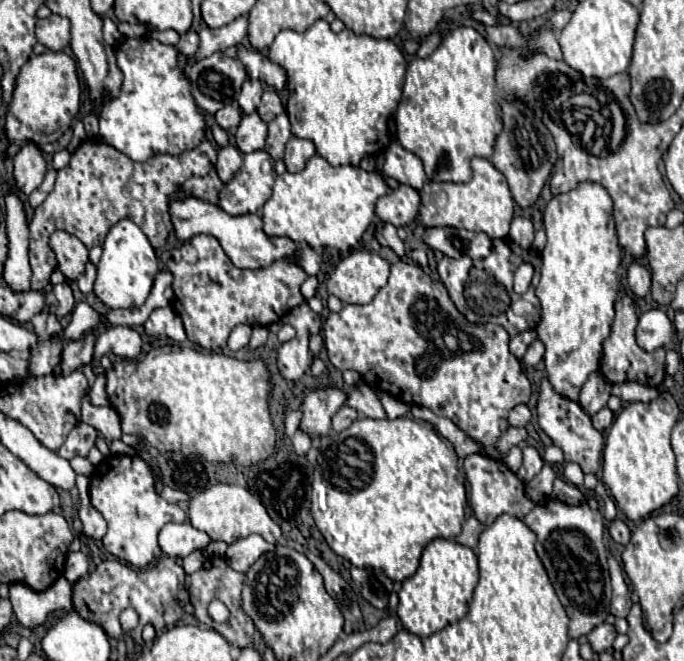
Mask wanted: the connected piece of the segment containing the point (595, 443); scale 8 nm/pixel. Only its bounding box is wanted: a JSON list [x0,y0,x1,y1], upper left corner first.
[537,378,605,474]

